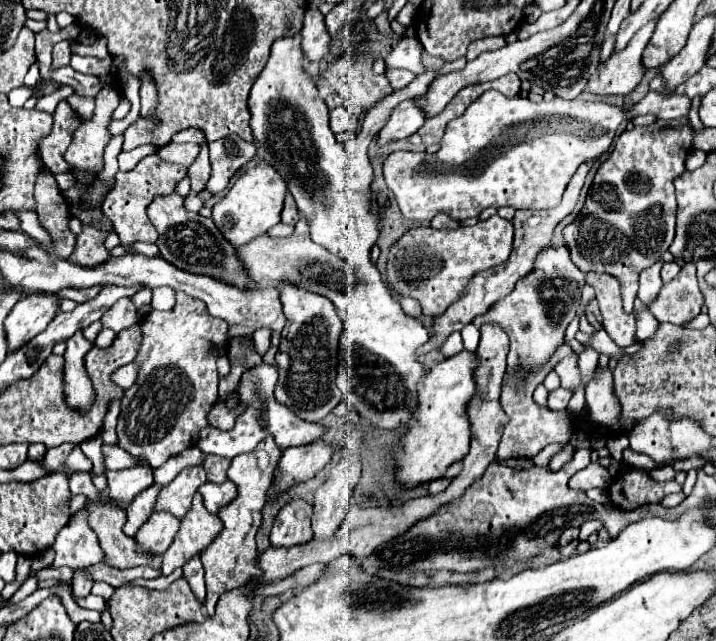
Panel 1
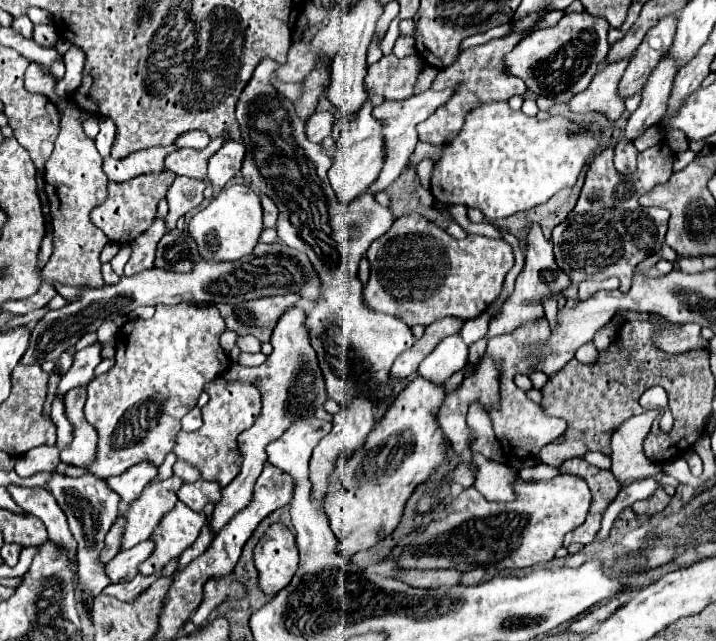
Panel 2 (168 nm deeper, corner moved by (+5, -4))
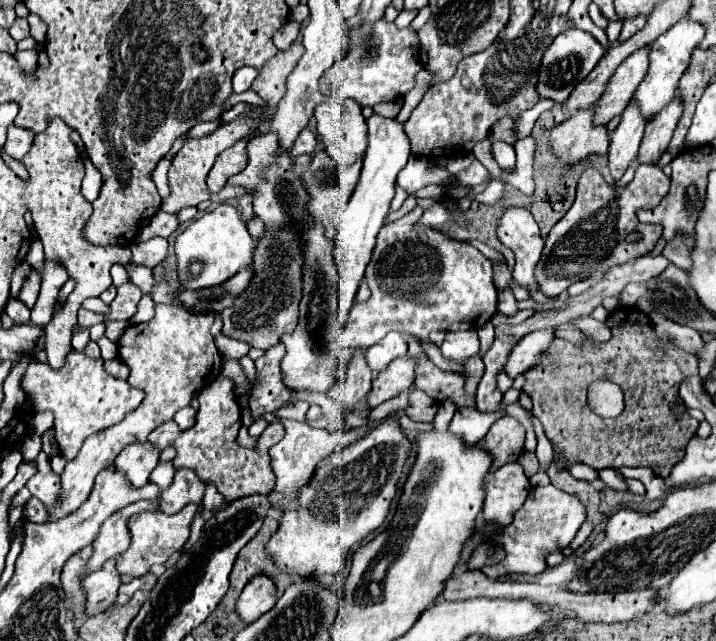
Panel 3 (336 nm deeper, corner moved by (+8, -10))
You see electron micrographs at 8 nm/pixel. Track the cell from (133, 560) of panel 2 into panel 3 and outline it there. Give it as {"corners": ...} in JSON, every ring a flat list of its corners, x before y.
{"corners":[[108,560,102,570,96,570,90,576,86,576,82,586,88,598,88,608,86,608,88,616,94,616,110,608,116,602,118,588,122,586,120,574,116,570,116,560]]}

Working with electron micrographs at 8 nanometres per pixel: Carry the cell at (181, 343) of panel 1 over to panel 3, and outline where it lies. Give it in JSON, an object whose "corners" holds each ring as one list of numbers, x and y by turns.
{"corners":[[156,304,154,318,142,324,130,324,122,338,118,340,118,354,122,362,130,368,128,384,142,390,146,398,142,404,128,412,122,422,94,432,82,446,80,454,66,464,60,482,62,482,62,504,50,512,50,520,64,518,70,512,76,512,82,502,88,500,96,476,114,464,118,454,128,446,138,442,148,442,148,434,160,424,174,418,174,414,198,396,202,388,216,380,222,366,222,356,210,336,210,326,214,314,194,314,182,306]]}

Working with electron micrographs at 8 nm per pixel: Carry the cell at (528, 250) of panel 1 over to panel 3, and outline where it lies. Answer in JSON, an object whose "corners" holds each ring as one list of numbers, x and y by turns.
{"corners":[[396,358,388,364,386,372,380,372,374,380,372,380,372,390,368,394,368,406,374,408,378,404,382,404,384,400,396,396,398,392,410,388,410,384,414,384,414,370,416,370,418,358]]}

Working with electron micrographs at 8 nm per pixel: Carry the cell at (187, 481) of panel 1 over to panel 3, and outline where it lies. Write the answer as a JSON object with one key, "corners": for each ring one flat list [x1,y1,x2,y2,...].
{"corners":[[140,500,134,502,122,510,118,510,116,514,112,514,108,520,104,520,98,538,94,540,94,554,90,558,88,568,90,570,98,570,104,566,106,560,116,558,118,554,124,554,130,548,130,528,128,528,128,520,130,516,134,516,136,512,156,512,160,510,160,500]]}

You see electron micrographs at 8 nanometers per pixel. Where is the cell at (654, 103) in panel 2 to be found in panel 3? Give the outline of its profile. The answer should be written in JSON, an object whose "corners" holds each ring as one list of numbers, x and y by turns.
{"corners":[[632,100,628,108,622,114,620,126,610,134,610,148,608,148,608,160,610,160,610,174,614,180,620,180,630,162,638,156,638,146,644,136,646,118,640,112,640,106]]}

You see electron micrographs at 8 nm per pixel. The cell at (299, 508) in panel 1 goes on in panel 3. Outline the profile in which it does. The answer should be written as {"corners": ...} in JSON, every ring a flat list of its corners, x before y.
{"corners":[[256,574,242,590,236,604,236,612,242,616,246,624,250,624,252,620,258,620,276,604,278,600,276,592,278,590,272,578,268,578,266,574]]}

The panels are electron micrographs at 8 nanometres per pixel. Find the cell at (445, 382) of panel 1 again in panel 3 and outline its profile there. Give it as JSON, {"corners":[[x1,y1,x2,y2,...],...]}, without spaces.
{"corners":[[388,416,368,436,340,450,338,466,334,466,334,454,322,460,322,464,318,464,318,472,314,474,314,480,310,480,310,484,302,490,302,508,298,512,284,512,278,532,268,542,268,554,274,558,274,562,284,572,294,576,340,574,352,548,358,546,368,534,372,534,384,524,390,512,392,498,398,492,398,480,410,456,410,450,412,450,412,442,406,438,398,418]]}

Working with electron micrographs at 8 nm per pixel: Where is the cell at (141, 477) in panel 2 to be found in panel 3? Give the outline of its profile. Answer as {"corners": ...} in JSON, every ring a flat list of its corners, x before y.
{"corners":[[148,442,148,444,130,444,124,452,120,452,116,460,116,470,126,476,126,480,132,484,132,488,142,488,152,470,158,464,158,450]]}

